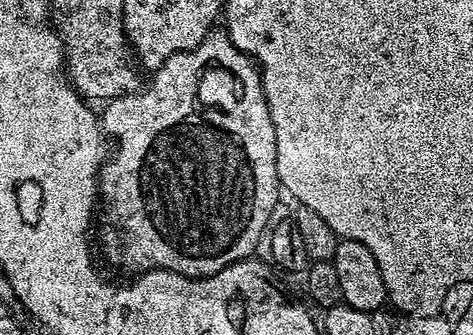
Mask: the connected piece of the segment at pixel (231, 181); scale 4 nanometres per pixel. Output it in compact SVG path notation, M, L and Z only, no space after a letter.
M213 30L209 32L206 38L202 38L202 42L198 42L198 46L194 46L185 52L174 54L170 58L166 58L166 62L162 62L162 66L155 69L151 73L152 81L147 81L146 86L141 87L139 92L131 92L125 96L119 96L116 100L107 101L106 107L108 108L102 112L102 127L109 137L112 136L116 139L116 153L109 155L104 161L104 167L100 170L100 178L98 181L98 192L102 197L102 212L104 208L104 225L100 228L100 248L104 251L104 256L108 260L116 260L116 264L120 268L125 268L126 271L132 272L128 274L139 274L141 272L153 272L156 268L162 270L170 270L177 272L183 276L190 276L199 278L202 276L213 276L218 274L218 270L222 270L226 266L230 266L239 260L249 259L256 252L258 242L262 238L262 234L269 227L270 221L273 219L272 211L276 208L276 199L282 196L282 189L280 186L280 179L278 178L278 154L276 153L276 139L274 138L274 122L270 118L270 110L268 103L266 103L266 94L264 93L264 81L262 73L253 57L248 56L242 50L238 50L238 46L234 46L234 42L230 42L227 31Z

